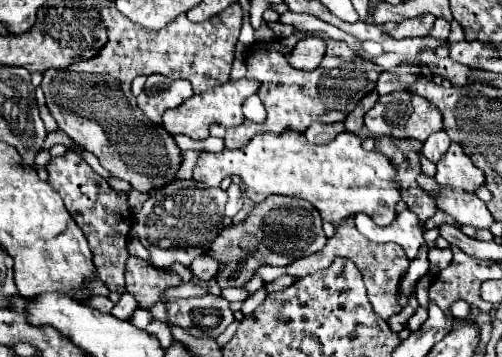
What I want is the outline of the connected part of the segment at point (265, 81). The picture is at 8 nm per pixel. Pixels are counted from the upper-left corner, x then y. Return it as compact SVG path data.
M294 38L288 40L288 46L284 48L284 54L280 54L276 48L266 48L266 50L252 50L246 58L248 78L260 80L260 90L258 96L262 104L266 106L268 118L262 124L254 122L244 122L242 126L234 128L234 134L226 134L224 142L226 148L236 148L244 146L252 134L260 132L274 132L280 134L286 128L296 128L304 130L306 122L310 124L312 120L332 124L332 122L342 122L354 108L356 104L364 98L364 94L370 94L376 88L378 76L384 72L384 68L378 68L374 62L358 62L358 60L324 60L320 68L312 72L296 70L288 66L286 58L290 54L290 48L294 46Z

